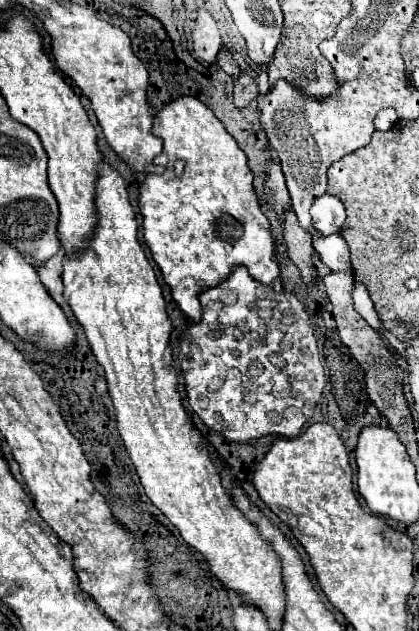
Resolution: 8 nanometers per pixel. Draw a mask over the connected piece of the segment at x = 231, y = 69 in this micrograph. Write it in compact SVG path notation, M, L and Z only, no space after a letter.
M221 48L219 56L217 56L217 64L219 64L229 76L233 76L233 78L237 78L237 74L241 74L241 68L237 66L237 62L233 60L233 56L231 56L231 52L229 52L227 48Z

